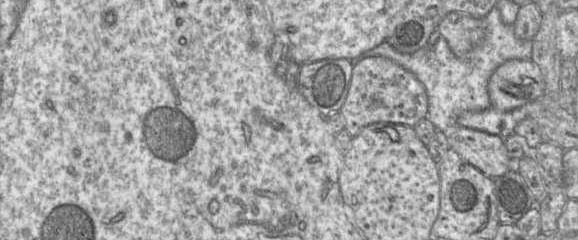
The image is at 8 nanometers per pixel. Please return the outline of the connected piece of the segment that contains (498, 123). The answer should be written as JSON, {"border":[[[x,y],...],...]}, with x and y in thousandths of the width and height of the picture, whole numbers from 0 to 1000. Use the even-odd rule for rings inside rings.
{"border":[[[908,438],[875,467],[846,446],[836,463],[801,467],[791,492],[791,517],[874,579],[888,558],[891,525],[908,492]]]}

